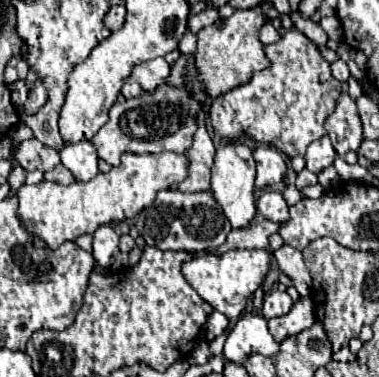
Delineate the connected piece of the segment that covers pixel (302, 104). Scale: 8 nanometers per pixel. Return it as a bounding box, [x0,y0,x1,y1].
[208,28,342,158]

